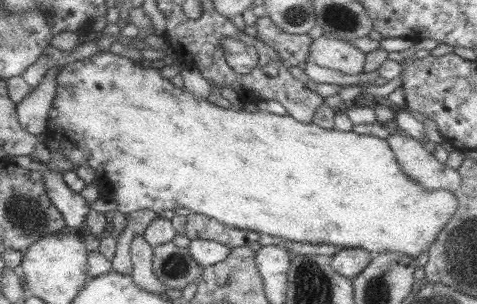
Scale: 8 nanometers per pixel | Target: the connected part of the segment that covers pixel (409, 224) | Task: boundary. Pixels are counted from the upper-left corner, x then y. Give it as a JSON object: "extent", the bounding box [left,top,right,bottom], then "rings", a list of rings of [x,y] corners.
{"extent":[47,51,458,258],"rings":[[[89,51],[87,56],[80,61],[70,62],[59,71],[57,88],[52,107],[49,111],[47,128],[62,134],[75,151],[64,151],[66,158],[74,168],[89,166],[96,173],[95,182],[114,188],[114,200],[118,201],[117,210],[122,214],[136,212],[137,210],[152,210],[162,214],[164,210],[174,208],[188,208],[196,214],[216,219],[226,226],[278,236],[290,242],[304,242],[310,244],[330,244],[339,249],[357,248],[364,249],[370,254],[382,254],[390,252],[402,253],[406,256],[417,258],[422,252],[430,250],[430,245],[436,241],[444,225],[454,215],[458,200],[453,192],[446,190],[425,190],[419,183],[413,182],[401,172],[401,166],[396,162],[396,156],[392,152],[386,139],[376,136],[356,134],[351,130],[326,130],[311,122],[306,124],[291,116],[276,116],[266,111],[246,112],[238,108],[225,110],[220,106],[210,104],[206,99],[199,100],[192,94],[174,87],[170,80],[162,77],[161,70],[156,68],[143,68],[140,63],[131,59],[123,58],[110,52]]]}

